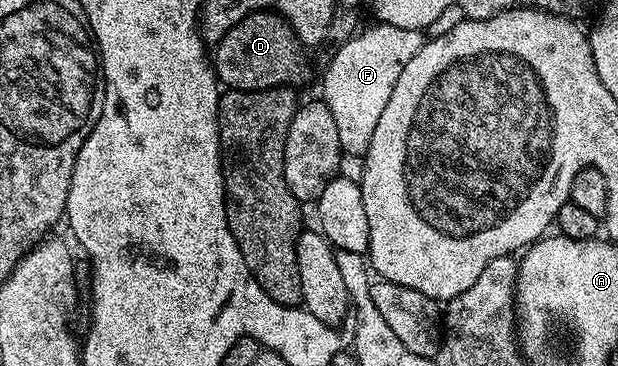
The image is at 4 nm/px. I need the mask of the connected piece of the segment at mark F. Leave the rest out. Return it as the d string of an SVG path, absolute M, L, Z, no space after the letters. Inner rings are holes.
M380 22L374 25L366 32L365 29L358 31L340 45L325 72L323 99L331 110L331 118L335 118L339 146L347 156L364 157L369 151L371 134L379 122L379 114L383 114L387 106L387 98L391 98L391 90L395 90L395 82L399 82L399 74L403 74L403 66L419 54L427 39L419 28L400 28Z

